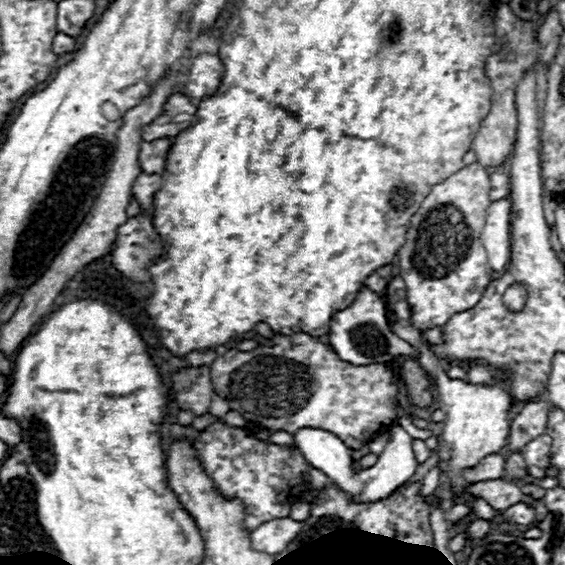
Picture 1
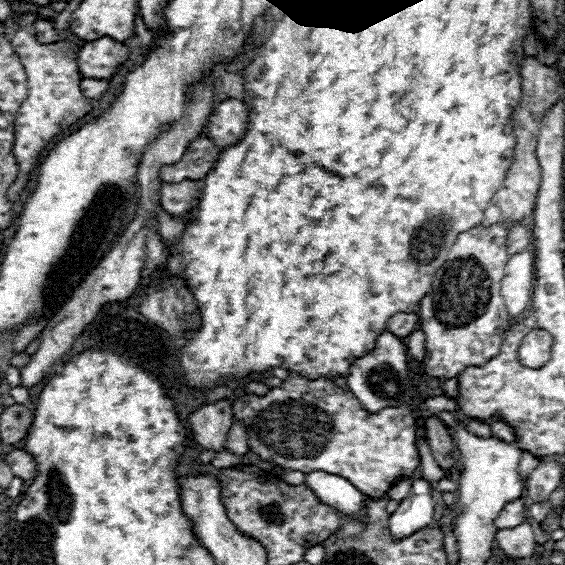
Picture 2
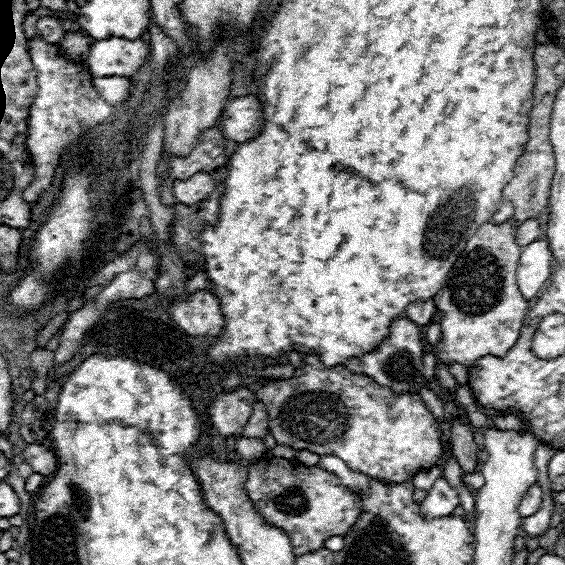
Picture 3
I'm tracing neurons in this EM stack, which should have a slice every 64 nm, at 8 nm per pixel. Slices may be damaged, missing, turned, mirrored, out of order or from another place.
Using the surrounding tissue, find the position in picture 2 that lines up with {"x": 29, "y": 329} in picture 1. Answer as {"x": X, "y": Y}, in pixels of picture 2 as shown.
{"x": 49, "y": 371}

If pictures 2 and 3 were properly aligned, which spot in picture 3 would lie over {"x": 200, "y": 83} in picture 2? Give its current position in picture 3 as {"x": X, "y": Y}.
{"x": 212, "y": 77}

